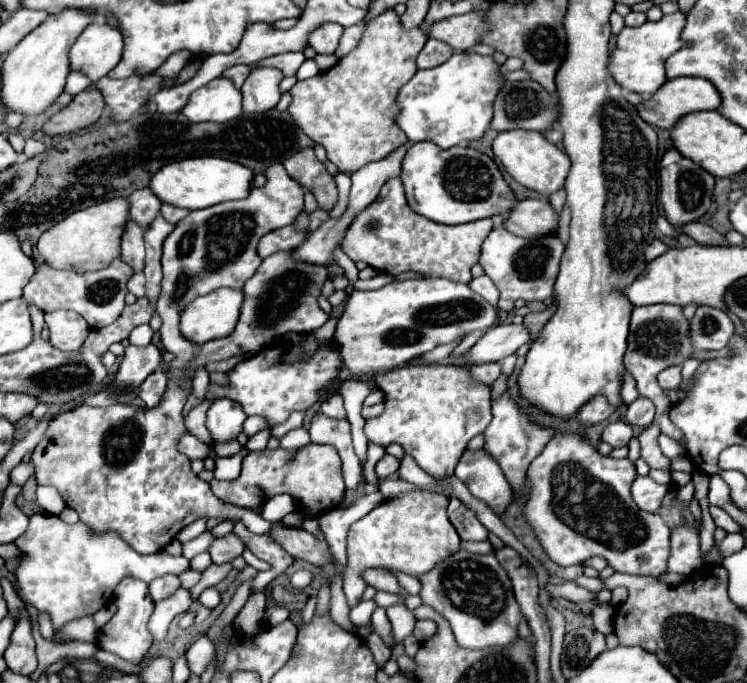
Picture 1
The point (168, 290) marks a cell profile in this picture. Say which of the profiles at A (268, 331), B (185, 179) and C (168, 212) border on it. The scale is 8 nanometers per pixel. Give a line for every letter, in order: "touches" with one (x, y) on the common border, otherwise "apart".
A: touches (252, 274)
B: touches (222, 201)
C: touches (182, 218)

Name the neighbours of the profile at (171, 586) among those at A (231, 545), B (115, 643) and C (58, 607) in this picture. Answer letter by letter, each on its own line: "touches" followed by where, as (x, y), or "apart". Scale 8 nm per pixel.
A: apart
B: touches (149, 593)
C: touches (163, 575)

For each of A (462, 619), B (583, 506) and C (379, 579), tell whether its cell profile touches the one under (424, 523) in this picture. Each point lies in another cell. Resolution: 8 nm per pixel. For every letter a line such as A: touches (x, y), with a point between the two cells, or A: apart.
A: touches (440, 562)
B: apart
C: touches (372, 567)

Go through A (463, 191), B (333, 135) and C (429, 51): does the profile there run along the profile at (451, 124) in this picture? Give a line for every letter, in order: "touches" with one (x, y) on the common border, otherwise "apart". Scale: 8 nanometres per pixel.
A: touches (439, 145)
B: touches (397, 108)
C: touches (436, 65)

